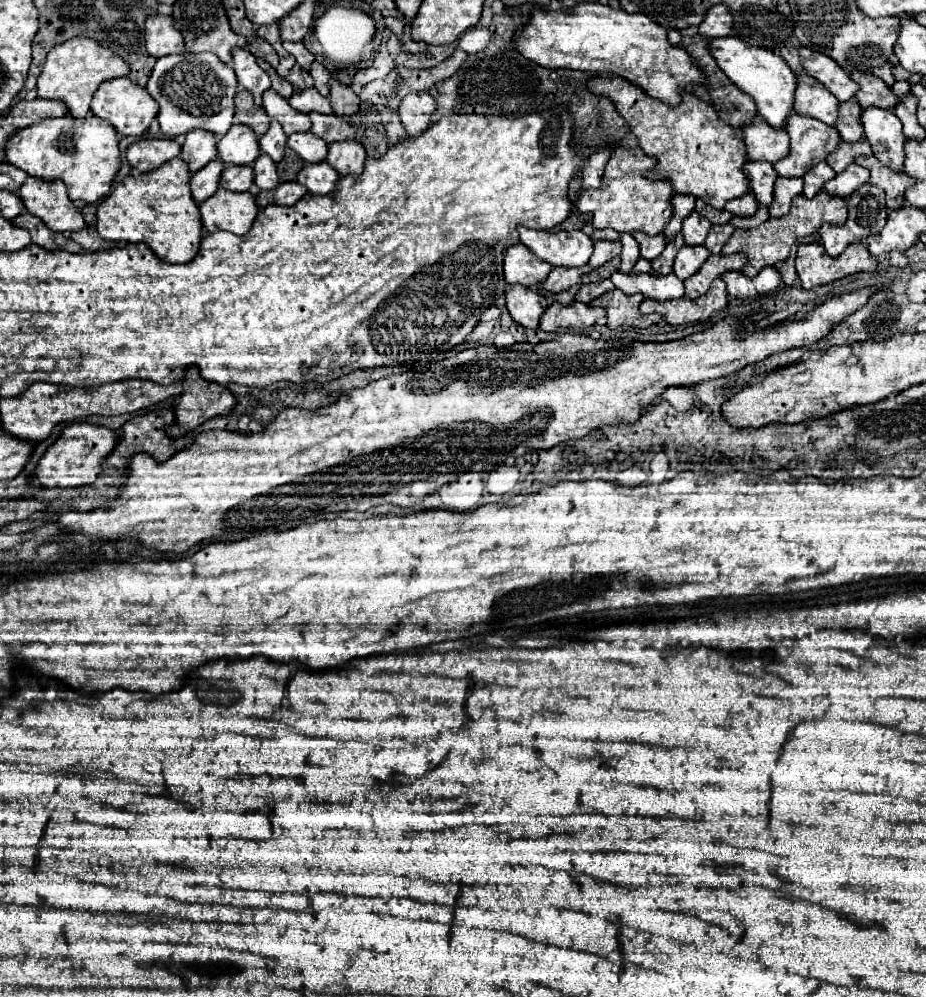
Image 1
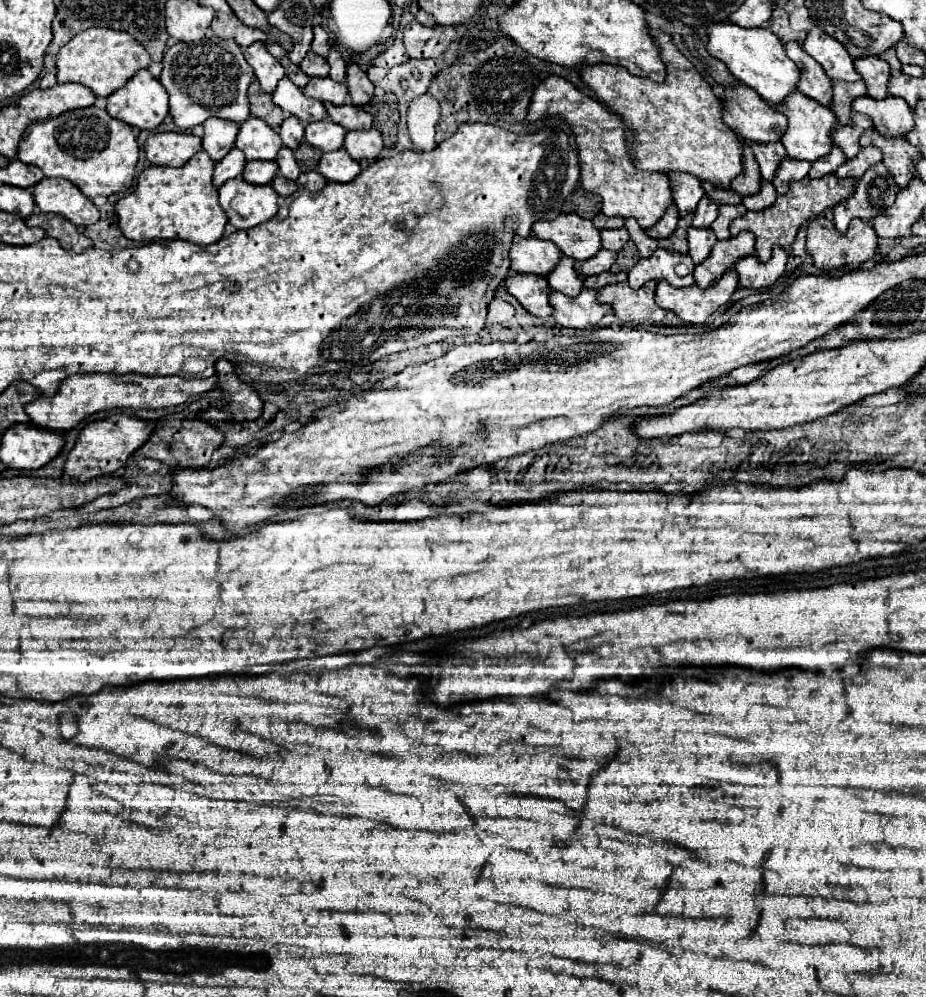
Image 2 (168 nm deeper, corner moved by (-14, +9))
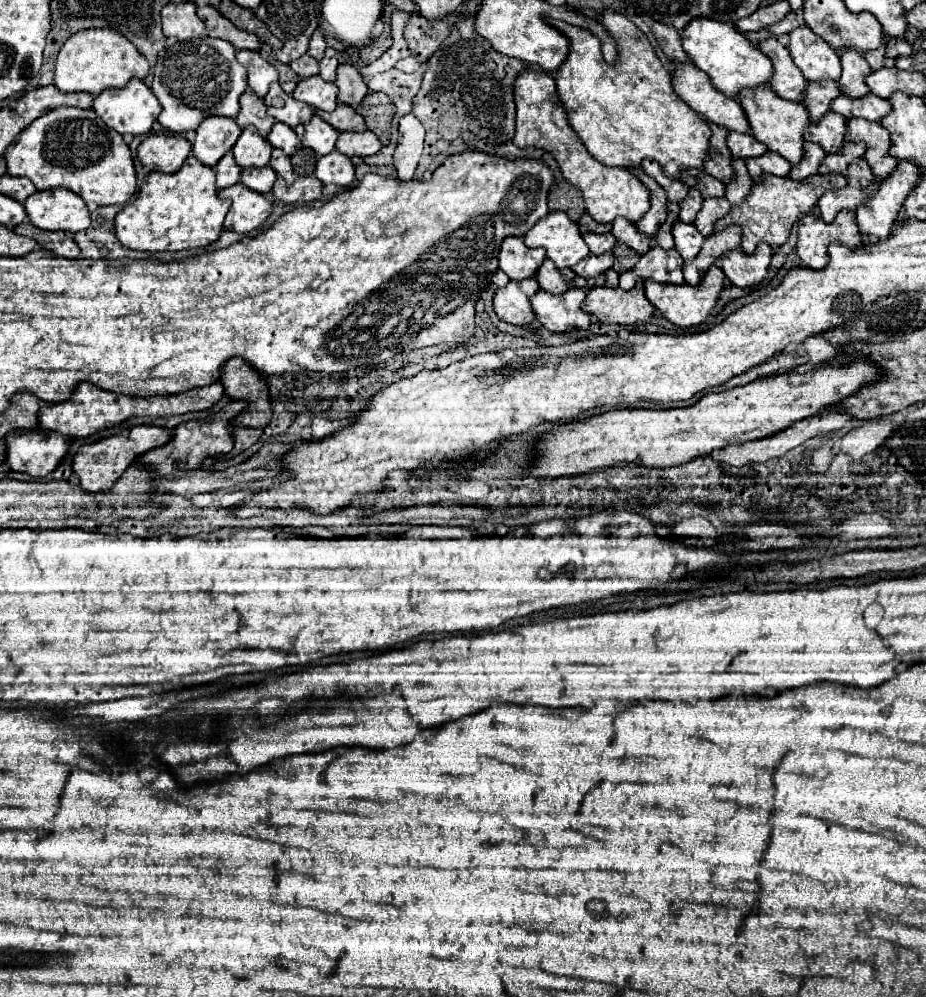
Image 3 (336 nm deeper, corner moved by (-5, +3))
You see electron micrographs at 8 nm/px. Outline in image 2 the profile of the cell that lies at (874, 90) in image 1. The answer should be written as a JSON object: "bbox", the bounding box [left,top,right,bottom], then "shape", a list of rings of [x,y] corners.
{"bbox":[855,56,891,98],"shape":[[[877,56],[855,58],[855,70],[863,76],[863,80],[867,84],[867,96],[871,96],[871,98],[887,96],[887,82],[891,78],[891,68],[885,60],[881,60]]]}

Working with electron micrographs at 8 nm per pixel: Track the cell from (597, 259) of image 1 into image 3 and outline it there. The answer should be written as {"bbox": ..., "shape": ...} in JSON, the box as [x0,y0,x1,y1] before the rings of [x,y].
{"bbox":[584,234,616,254],"shape":[[[584,234],[584,240],[594,254],[604,254],[610,252],[612,246],[616,244],[616,238],[612,234]]]}

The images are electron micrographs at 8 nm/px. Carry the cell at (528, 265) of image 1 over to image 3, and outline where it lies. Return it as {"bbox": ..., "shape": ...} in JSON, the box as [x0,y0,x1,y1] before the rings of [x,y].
{"bbox":[500,236,546,280],"shape":[[[508,236],[500,250],[500,270],[508,274],[510,280],[526,280],[536,274],[546,258],[544,248],[528,248],[522,238]]]}

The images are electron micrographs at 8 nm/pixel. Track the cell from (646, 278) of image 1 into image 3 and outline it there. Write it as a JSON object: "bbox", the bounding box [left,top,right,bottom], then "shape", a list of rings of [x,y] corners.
{"bbox":[620,246,684,288],"shape":[[[660,246],[650,248],[634,268],[620,274],[620,288],[634,288],[636,278],[652,278],[662,284],[684,284],[682,264],[684,260],[676,250],[664,250]]]}

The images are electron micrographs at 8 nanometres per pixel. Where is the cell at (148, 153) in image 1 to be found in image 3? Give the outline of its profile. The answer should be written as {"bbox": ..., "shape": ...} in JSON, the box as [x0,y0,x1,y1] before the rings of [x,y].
{"bbox":[138,136,192,174],"shape":[[[148,136],[138,146],[138,158],[148,170],[174,174],[190,156],[192,144],[178,136]]]}

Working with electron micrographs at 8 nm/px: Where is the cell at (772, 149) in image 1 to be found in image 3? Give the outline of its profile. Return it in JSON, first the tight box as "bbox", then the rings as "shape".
{"bbox":[674,64,750,134],"shape":[[[676,64],[676,70],[674,70],[674,90],[676,94],[692,108],[696,110],[702,118],[706,118],[708,122],[712,124],[718,124],[720,128],[726,128],[728,132],[742,132],[742,134],[748,134],[750,132],[750,124],[748,124],[748,118],[742,110],[742,104],[734,98],[728,98],[728,96],[722,96],[722,92],[718,92],[712,84],[710,84],[710,78],[706,78],[706,74],[692,66],[692,64]]]}

